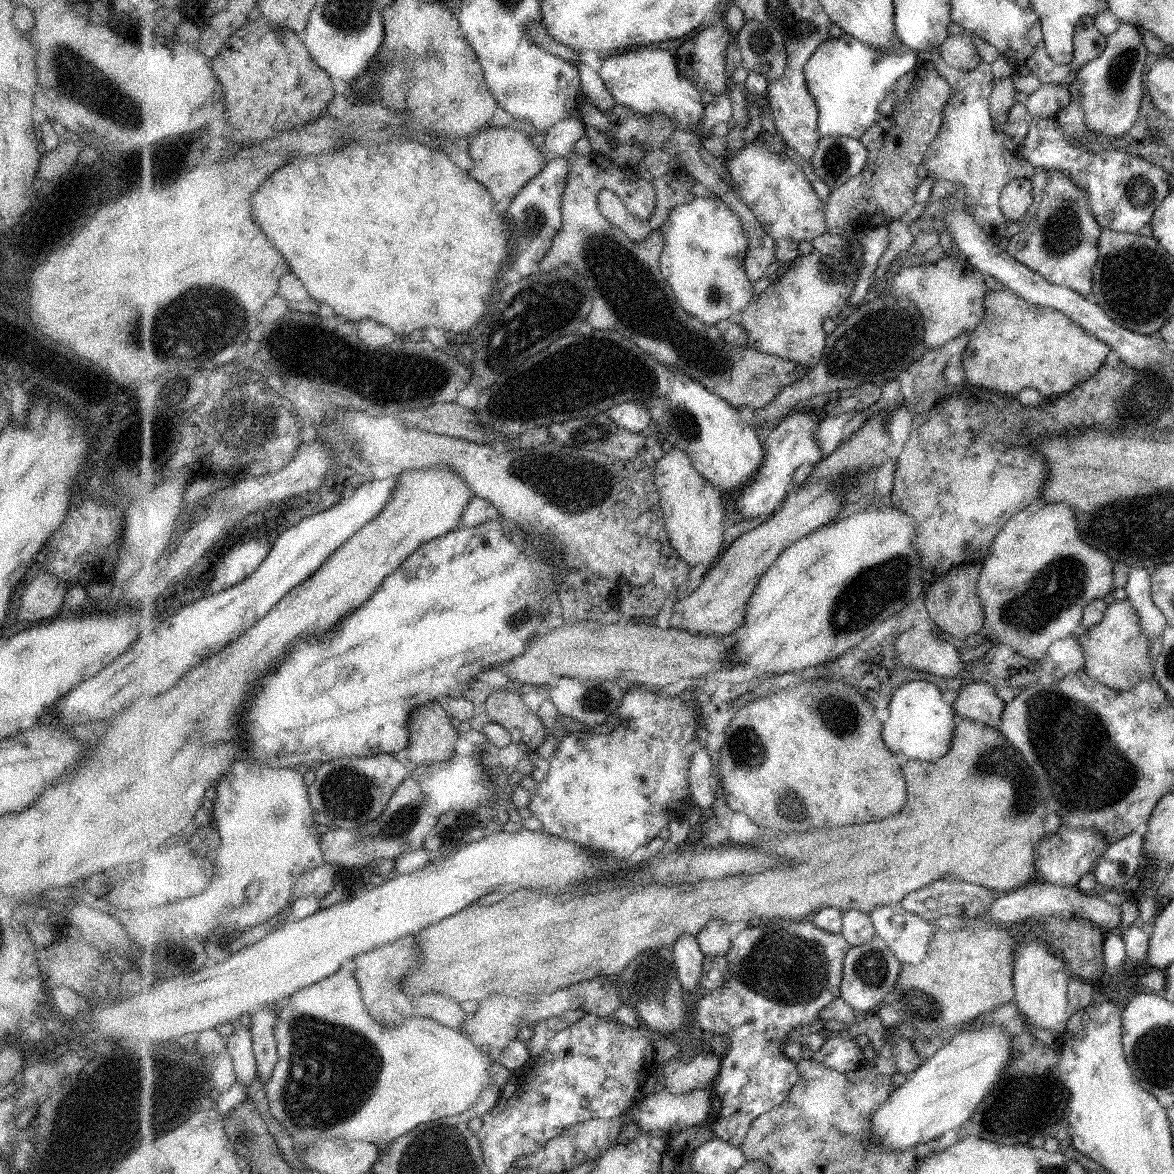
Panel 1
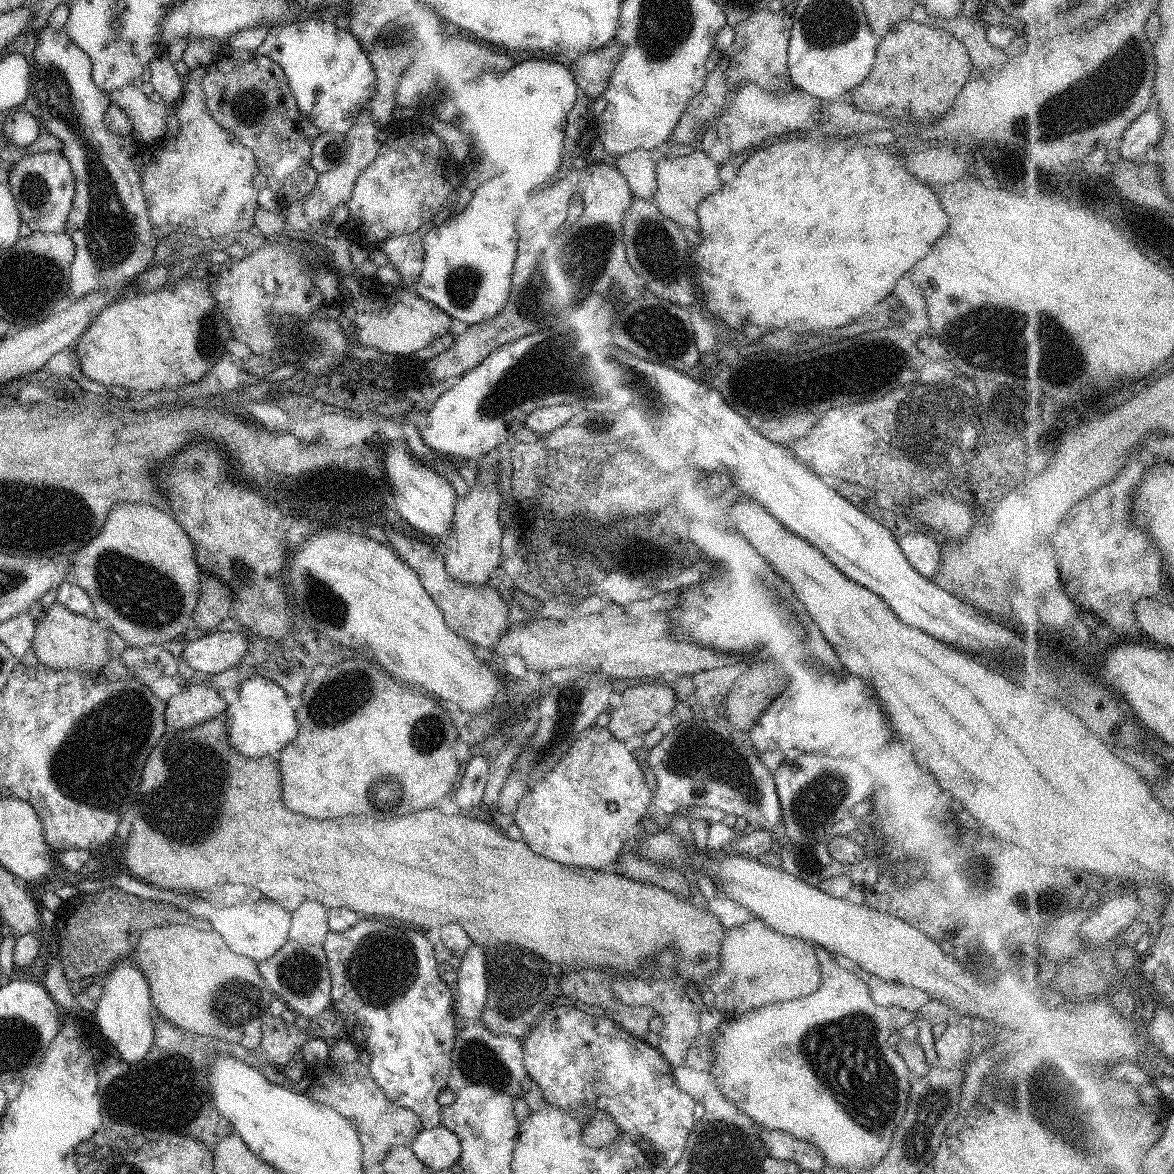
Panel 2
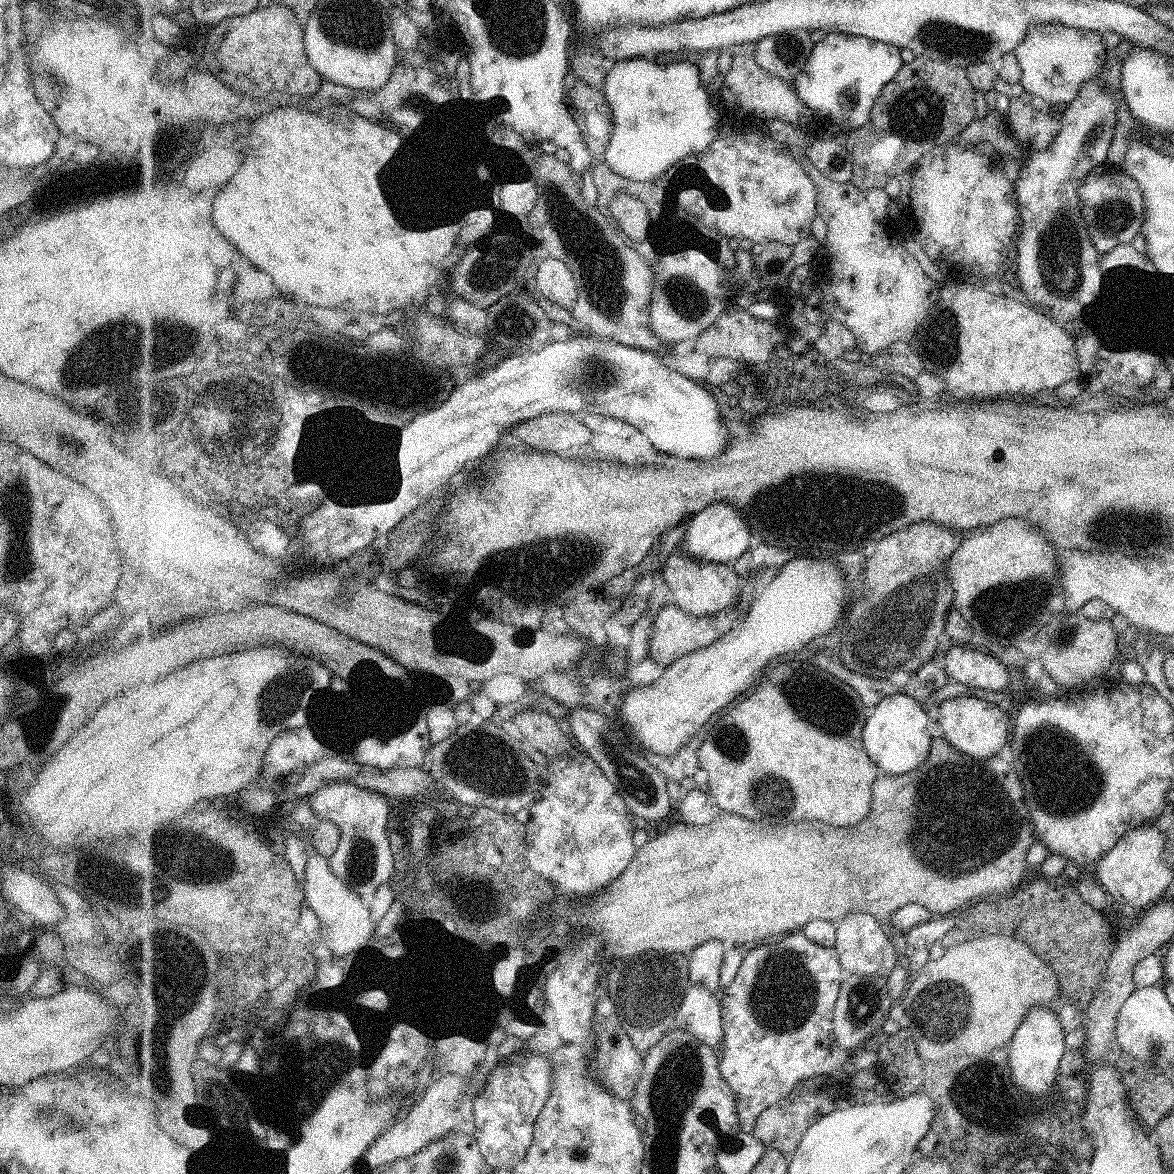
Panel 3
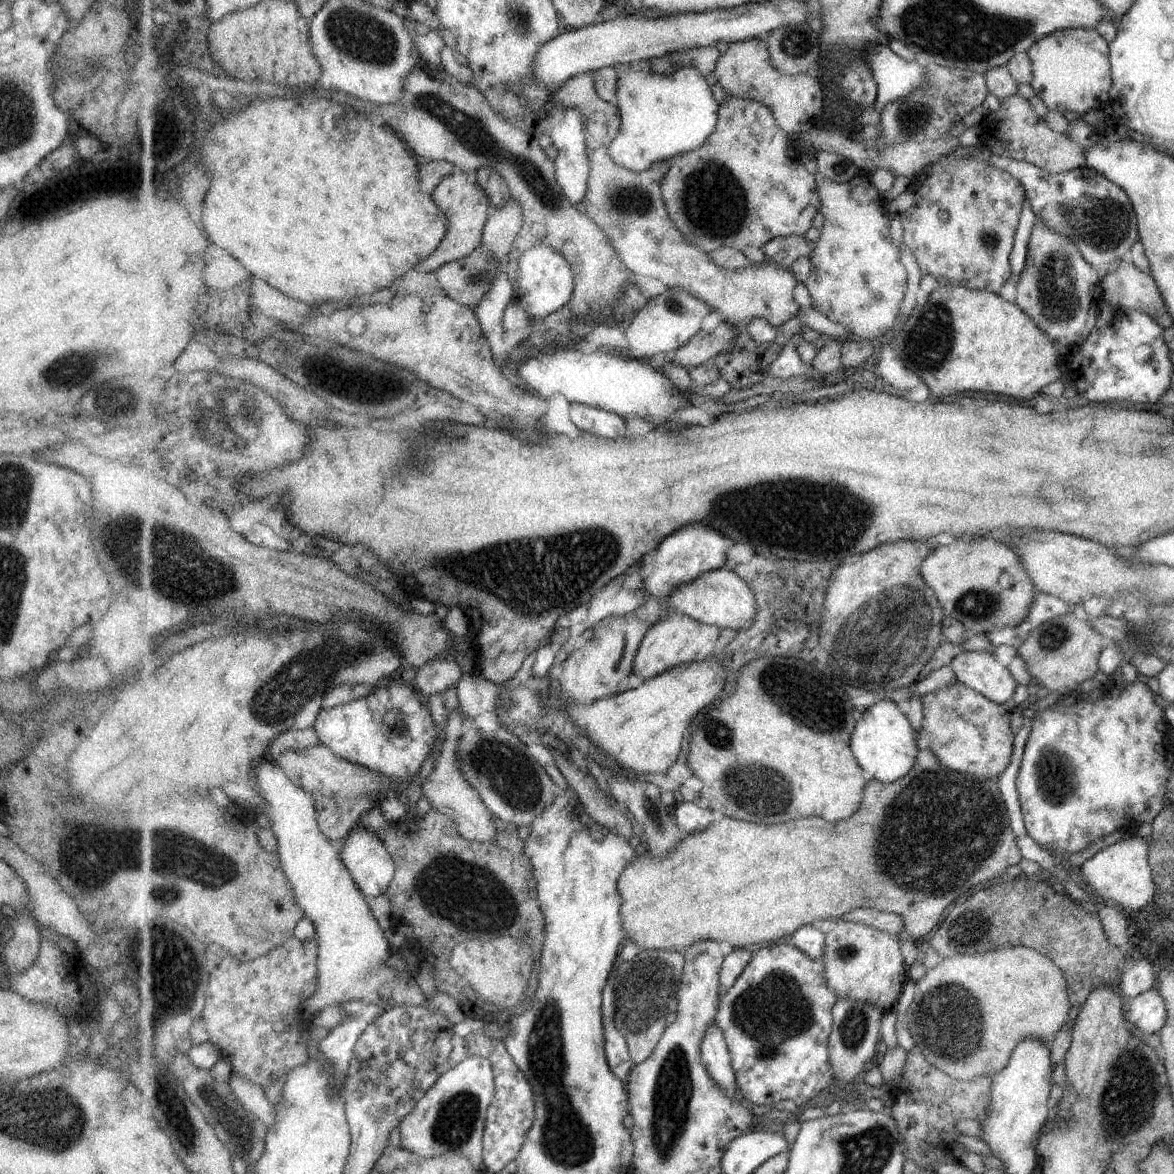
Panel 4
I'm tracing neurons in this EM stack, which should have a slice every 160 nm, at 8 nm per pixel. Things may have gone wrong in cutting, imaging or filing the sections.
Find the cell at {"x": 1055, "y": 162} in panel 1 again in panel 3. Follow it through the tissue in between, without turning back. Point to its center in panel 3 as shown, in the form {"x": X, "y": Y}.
{"x": 1111, "y": 203}

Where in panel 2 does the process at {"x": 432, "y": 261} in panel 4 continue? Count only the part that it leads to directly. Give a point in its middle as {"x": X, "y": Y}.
{"x": 680, "y": 181}

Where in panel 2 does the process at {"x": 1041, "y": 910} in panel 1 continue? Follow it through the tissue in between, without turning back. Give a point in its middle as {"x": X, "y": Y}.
{"x": 255, "y": 931}

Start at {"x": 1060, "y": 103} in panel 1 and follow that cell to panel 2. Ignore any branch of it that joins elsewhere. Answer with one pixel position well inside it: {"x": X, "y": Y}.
{"x": 149, "y": 121}

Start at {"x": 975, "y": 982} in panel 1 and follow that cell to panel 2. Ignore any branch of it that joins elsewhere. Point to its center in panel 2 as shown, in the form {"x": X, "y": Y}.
{"x": 196, "y": 983}

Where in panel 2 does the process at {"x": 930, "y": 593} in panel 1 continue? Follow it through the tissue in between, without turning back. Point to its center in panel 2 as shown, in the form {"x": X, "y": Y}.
{"x": 214, "y": 604}

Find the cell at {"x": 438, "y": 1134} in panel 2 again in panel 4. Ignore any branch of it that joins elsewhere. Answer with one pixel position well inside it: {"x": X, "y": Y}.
{"x": 751, "y": 1150}

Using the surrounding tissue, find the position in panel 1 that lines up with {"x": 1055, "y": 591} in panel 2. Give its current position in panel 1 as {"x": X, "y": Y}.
{"x": 123, "y": 583}

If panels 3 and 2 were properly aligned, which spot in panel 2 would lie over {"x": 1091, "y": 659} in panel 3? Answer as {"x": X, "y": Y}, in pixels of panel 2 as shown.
{"x": 77, "y": 651}

